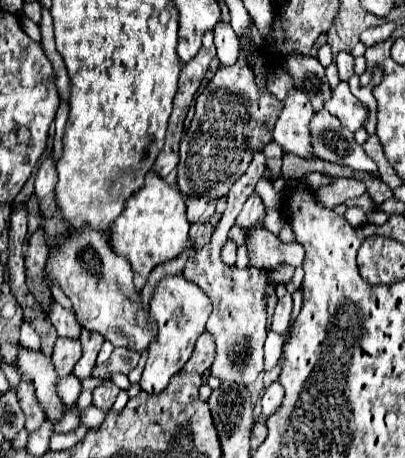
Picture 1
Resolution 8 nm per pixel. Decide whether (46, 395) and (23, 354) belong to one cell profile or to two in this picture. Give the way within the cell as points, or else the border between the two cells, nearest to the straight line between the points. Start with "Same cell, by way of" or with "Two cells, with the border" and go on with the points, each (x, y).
Same cell, by way of (44, 389)

